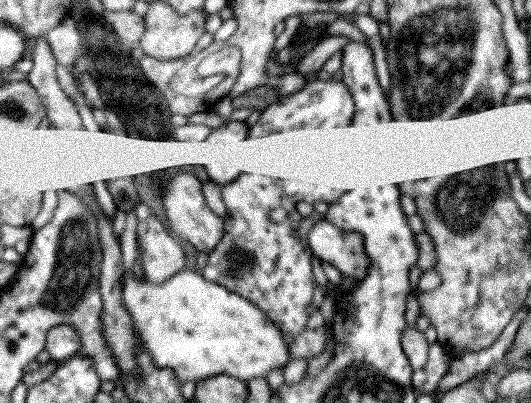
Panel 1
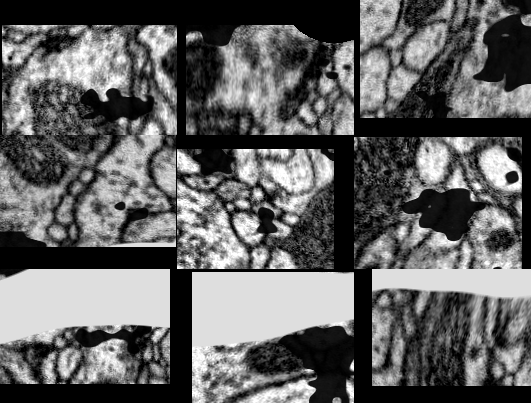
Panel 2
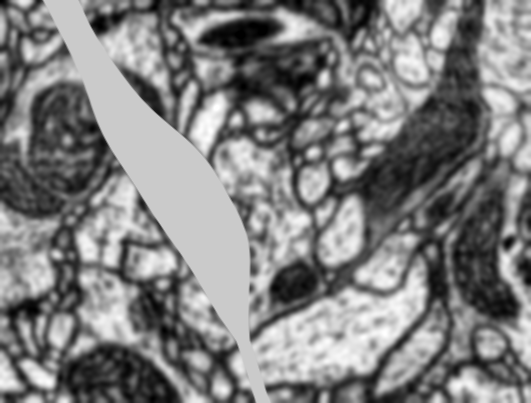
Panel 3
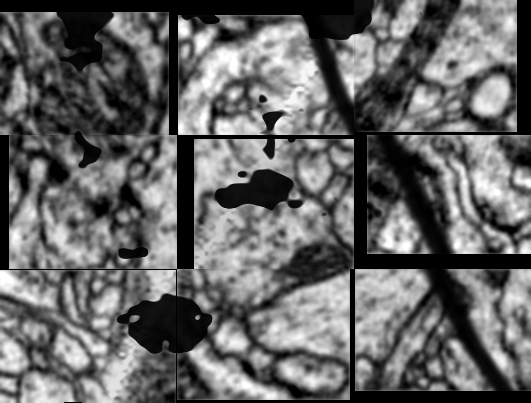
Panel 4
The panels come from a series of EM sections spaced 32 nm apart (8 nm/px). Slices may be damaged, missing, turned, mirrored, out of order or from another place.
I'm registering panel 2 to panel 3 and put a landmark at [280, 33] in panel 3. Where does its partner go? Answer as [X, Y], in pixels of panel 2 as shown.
[216, 76]

